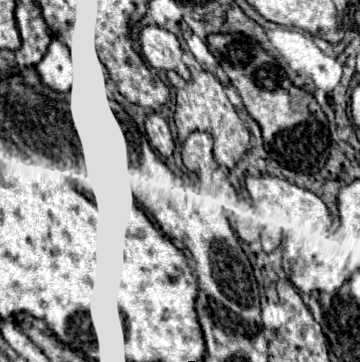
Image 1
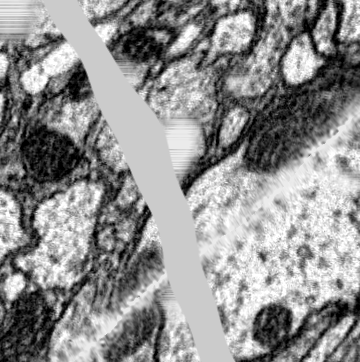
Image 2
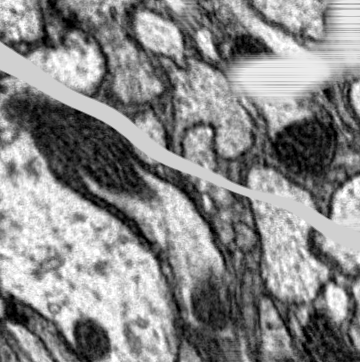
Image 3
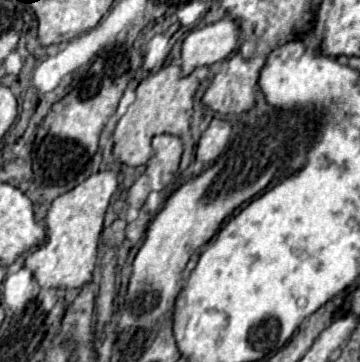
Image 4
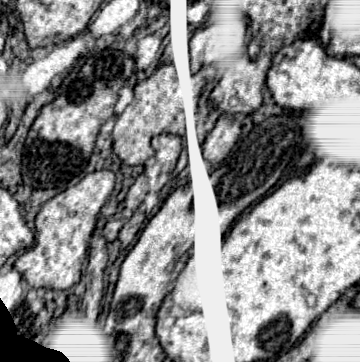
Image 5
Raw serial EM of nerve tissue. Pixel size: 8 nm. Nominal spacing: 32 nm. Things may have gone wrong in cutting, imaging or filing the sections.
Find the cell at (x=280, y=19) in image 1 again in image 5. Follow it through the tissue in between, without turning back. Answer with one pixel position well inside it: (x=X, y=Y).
(x=59, y=9)

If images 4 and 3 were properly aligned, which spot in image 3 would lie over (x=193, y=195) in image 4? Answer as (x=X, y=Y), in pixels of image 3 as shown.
(x=165, y=197)

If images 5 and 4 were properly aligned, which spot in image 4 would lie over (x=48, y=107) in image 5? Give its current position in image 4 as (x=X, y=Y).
(x=58, y=105)

